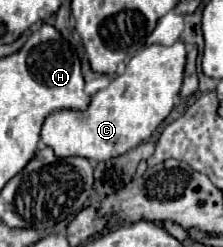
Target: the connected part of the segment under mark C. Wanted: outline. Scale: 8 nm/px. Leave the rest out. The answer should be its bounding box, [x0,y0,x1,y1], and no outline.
[41,42,185,160]

